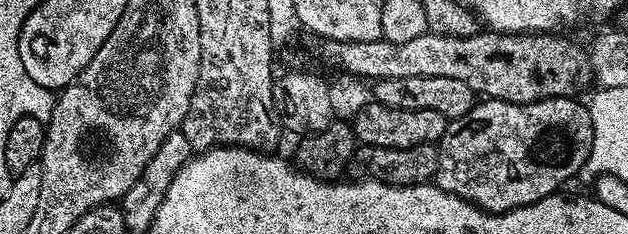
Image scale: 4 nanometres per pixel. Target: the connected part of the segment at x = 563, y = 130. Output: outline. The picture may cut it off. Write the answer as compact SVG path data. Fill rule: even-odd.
M573 97L564 99L540 99L534 103L512 103L502 99L482 98L474 102L473 108L463 117L450 119L445 124L445 135L437 144L439 153L439 165L437 166L436 184L439 189L451 193L455 197L467 200L468 203L474 203L483 211L491 211L495 215L501 215L505 211L514 211L516 207L526 207L532 203L538 203L548 195L556 195L562 190L561 187L568 179L573 179L580 173L589 162L589 150L593 144L593 130L591 129L591 117L589 116L588 106L577 104L578 100Z

